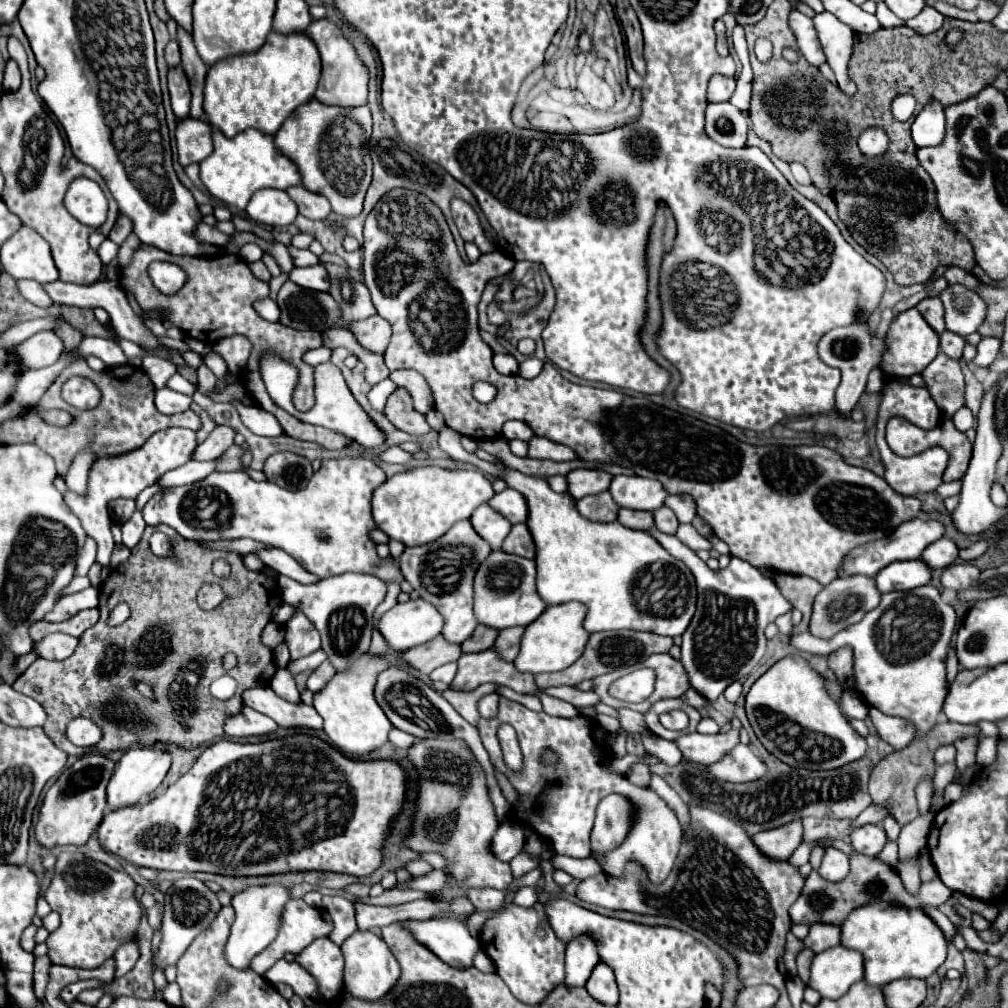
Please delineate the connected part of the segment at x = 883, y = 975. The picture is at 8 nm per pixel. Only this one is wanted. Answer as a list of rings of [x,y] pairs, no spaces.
[[[866,905],[862,909],[854,909],[846,921],[840,925],[842,929],[842,945],[846,949],[860,951],[864,957],[864,979],[868,985],[884,987],[890,981],[916,977],[926,979],[930,977],[946,959],[946,939],[940,927],[922,911],[922,909],[894,909],[894,905]]]

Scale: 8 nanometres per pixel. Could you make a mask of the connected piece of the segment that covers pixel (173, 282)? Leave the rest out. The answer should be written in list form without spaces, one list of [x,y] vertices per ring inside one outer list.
[[[154,261],[150,267],[148,267],[148,273],[150,273],[150,279],[154,283],[154,287],[164,293],[164,295],[174,295],[184,279],[178,277],[178,267],[172,265],[172,263],[162,263],[162,261]]]

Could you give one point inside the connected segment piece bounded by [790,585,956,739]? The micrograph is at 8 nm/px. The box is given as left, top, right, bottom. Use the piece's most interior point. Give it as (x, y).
(899, 649)

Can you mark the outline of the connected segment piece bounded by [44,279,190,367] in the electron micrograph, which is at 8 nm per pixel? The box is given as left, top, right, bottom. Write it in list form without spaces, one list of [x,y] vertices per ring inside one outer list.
[[[102,279],[102,281],[96,281],[94,285],[88,285],[88,287],[84,287],[84,285],[74,285],[74,283],[64,283],[64,281],[54,281],[54,283],[50,283],[50,285],[44,285],[44,289],[48,291],[48,295],[52,297],[54,303],[76,305],[76,307],[90,307],[90,309],[96,309],[96,307],[106,309],[106,311],[110,313],[114,331],[116,331],[122,339],[128,339],[128,341],[140,345],[140,347],[142,347],[144,351],[148,351],[150,355],[156,355],[156,357],[160,357],[160,359],[166,359],[166,361],[170,361],[170,363],[174,363],[176,367],[190,367],[190,365],[184,361],[184,357],[182,357],[180,353],[170,353],[168,347],[162,345],[162,343],[158,341],[158,337],[144,325],[142,317],[138,317],[138,315],[132,311],[130,303],[128,303],[128,297],[126,297],[126,293],[124,293],[124,289],[122,289],[122,285],[120,285],[118,279],[112,279],[112,281]]]

